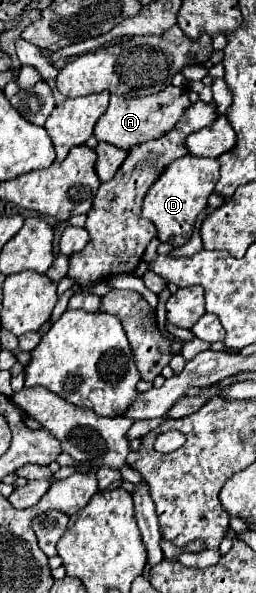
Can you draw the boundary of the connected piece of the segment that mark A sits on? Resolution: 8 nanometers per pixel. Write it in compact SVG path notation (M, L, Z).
M168 86L166 90L154 94L154 96L144 96L144 98L122 98L122 96L110 96L110 106L102 114L100 122L94 128L94 136L98 142L108 142L114 144L122 150L130 150L136 144L154 140L168 132L170 128L176 126L178 118L184 114L184 110L190 106L188 100L188 90L186 88L176 88Z

